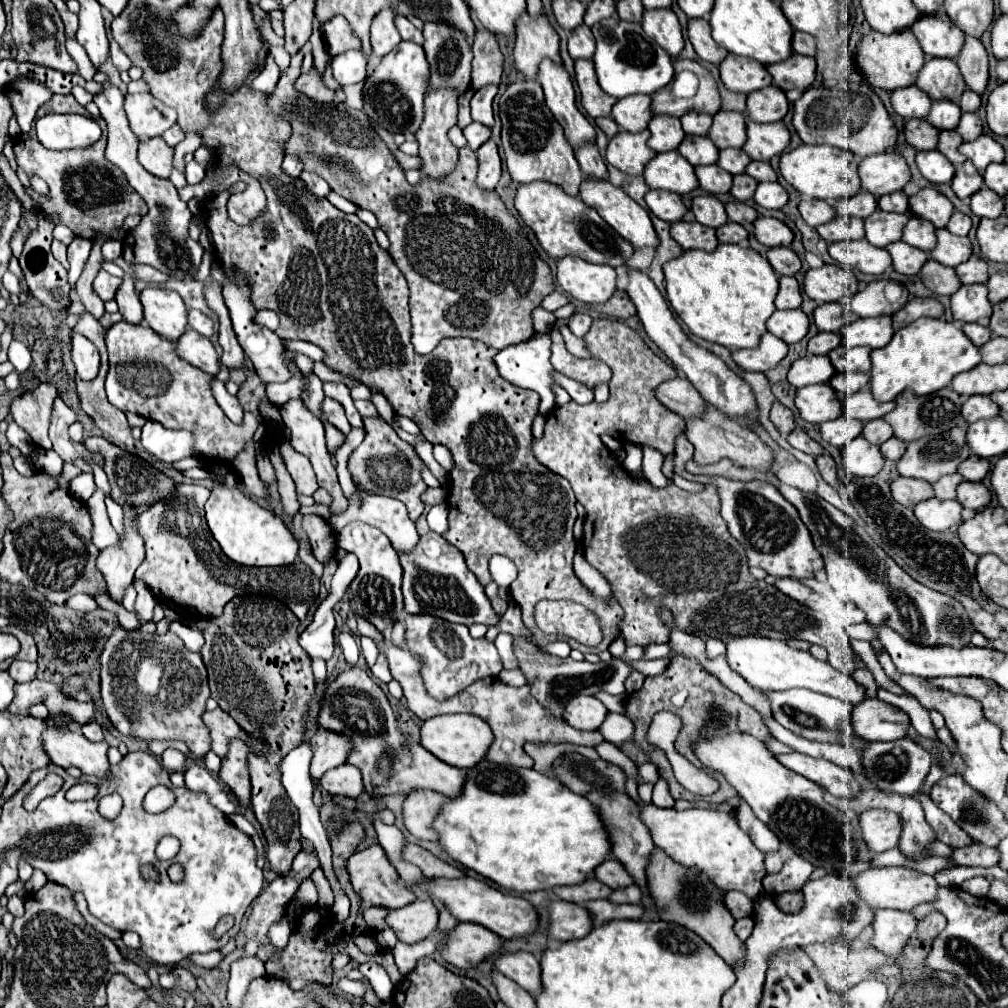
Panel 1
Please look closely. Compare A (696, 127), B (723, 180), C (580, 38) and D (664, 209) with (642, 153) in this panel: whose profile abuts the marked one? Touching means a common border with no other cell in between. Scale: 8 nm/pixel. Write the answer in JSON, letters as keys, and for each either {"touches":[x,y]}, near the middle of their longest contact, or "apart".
{"A":"apart","B":"apart","C":"apart","D":"apart"}

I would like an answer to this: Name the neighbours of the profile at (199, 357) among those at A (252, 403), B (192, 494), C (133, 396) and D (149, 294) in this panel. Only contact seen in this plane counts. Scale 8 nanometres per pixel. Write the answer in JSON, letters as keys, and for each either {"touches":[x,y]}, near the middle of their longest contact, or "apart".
{"A":"apart","B":"apart","C":{"touches":[191,363]},"D":{"touches":[181,334]}}

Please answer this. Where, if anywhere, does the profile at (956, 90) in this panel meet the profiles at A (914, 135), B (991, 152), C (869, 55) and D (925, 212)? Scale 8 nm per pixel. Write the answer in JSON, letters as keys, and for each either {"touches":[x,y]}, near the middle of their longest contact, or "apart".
{"A":"apart","B":"apart","C":{"touches":[919,71]},"D":"apart"}

